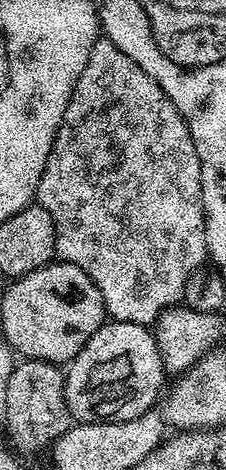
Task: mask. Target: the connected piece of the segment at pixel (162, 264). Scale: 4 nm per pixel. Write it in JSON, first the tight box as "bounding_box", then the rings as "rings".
{"bounding_box":[37,38,207,326],"rings":[[[106,38],[96,40],[93,50],[89,50],[89,62],[85,62],[85,70],[81,70],[81,78],[77,78],[77,86],[73,90],[73,98],[69,98],[69,106],[65,106],[65,118],[61,118],[61,126],[57,130],[57,138],[53,142],[53,150],[49,150],[49,162],[45,162],[45,170],[41,174],[41,182],[37,193],[37,202],[53,218],[55,227],[55,254],[64,264],[72,264],[85,274],[101,290],[103,307],[106,315],[111,320],[121,322],[133,322],[144,326],[154,325],[159,315],[166,308],[174,308],[182,301],[185,282],[193,273],[204,267],[207,260],[207,247],[205,246],[205,214],[203,213],[203,191],[201,190],[201,166],[202,162],[197,158],[197,150],[193,146],[193,138],[189,134],[189,126],[183,120],[183,116],[173,106],[173,102],[129,58],[129,54],[121,54],[117,46]]]}

